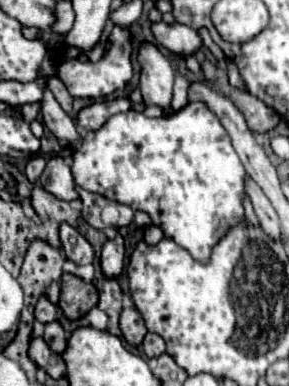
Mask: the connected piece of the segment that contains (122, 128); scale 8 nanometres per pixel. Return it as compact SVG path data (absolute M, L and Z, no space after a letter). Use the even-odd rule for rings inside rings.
M189 102L185 108L165 118L147 118L133 110L111 116L101 130L87 132L79 148L73 150L71 172L81 188L127 204L133 210L147 212L151 222L159 226L167 238L173 238L201 262L209 260L211 248L223 238L229 226L243 218L241 194L245 168L235 154L223 124L209 112L209 106L201 102Z

